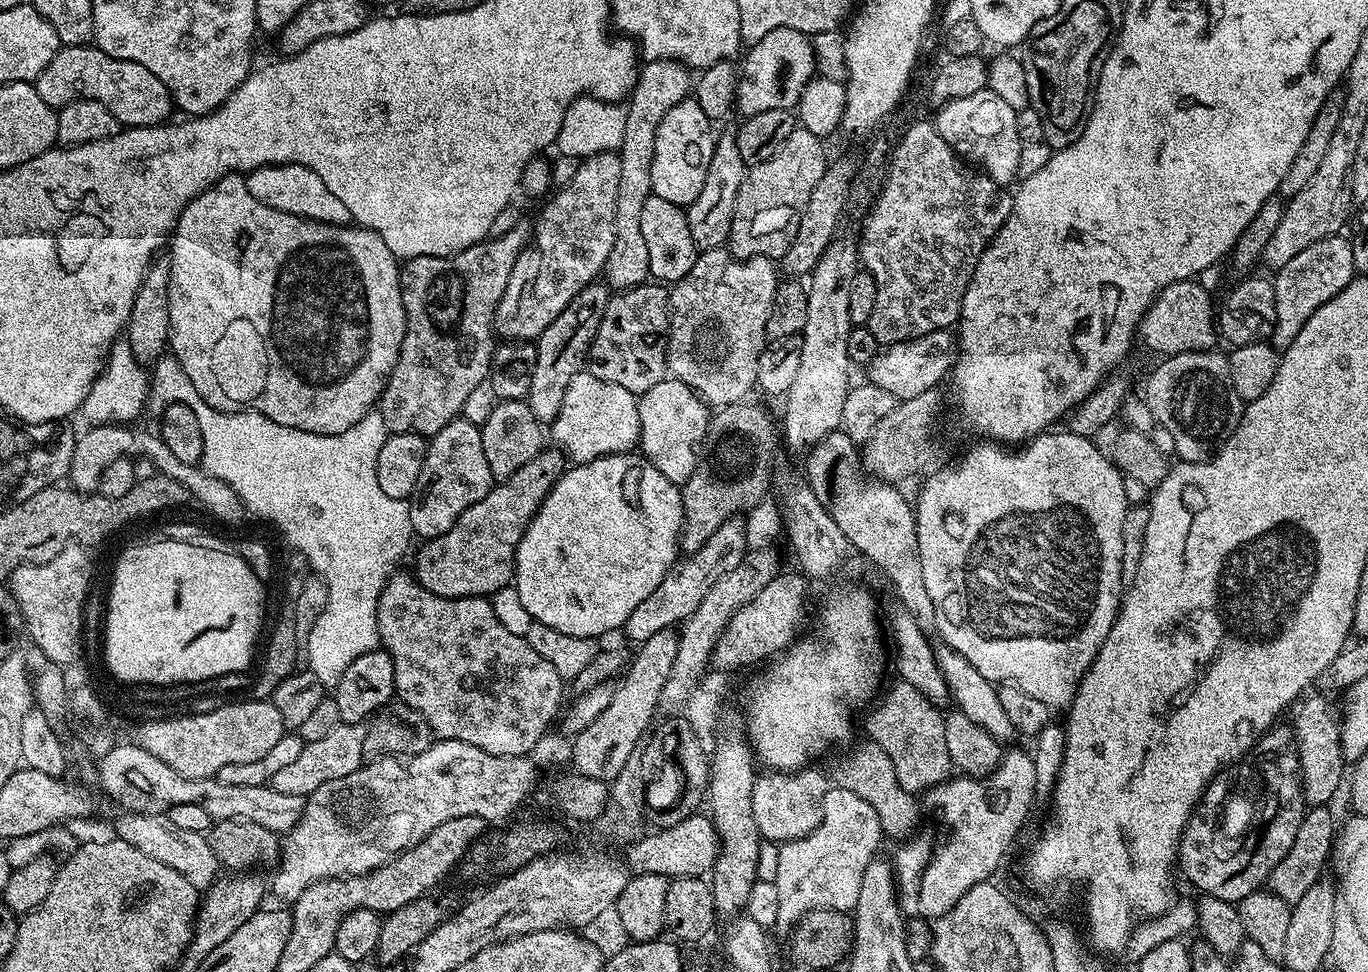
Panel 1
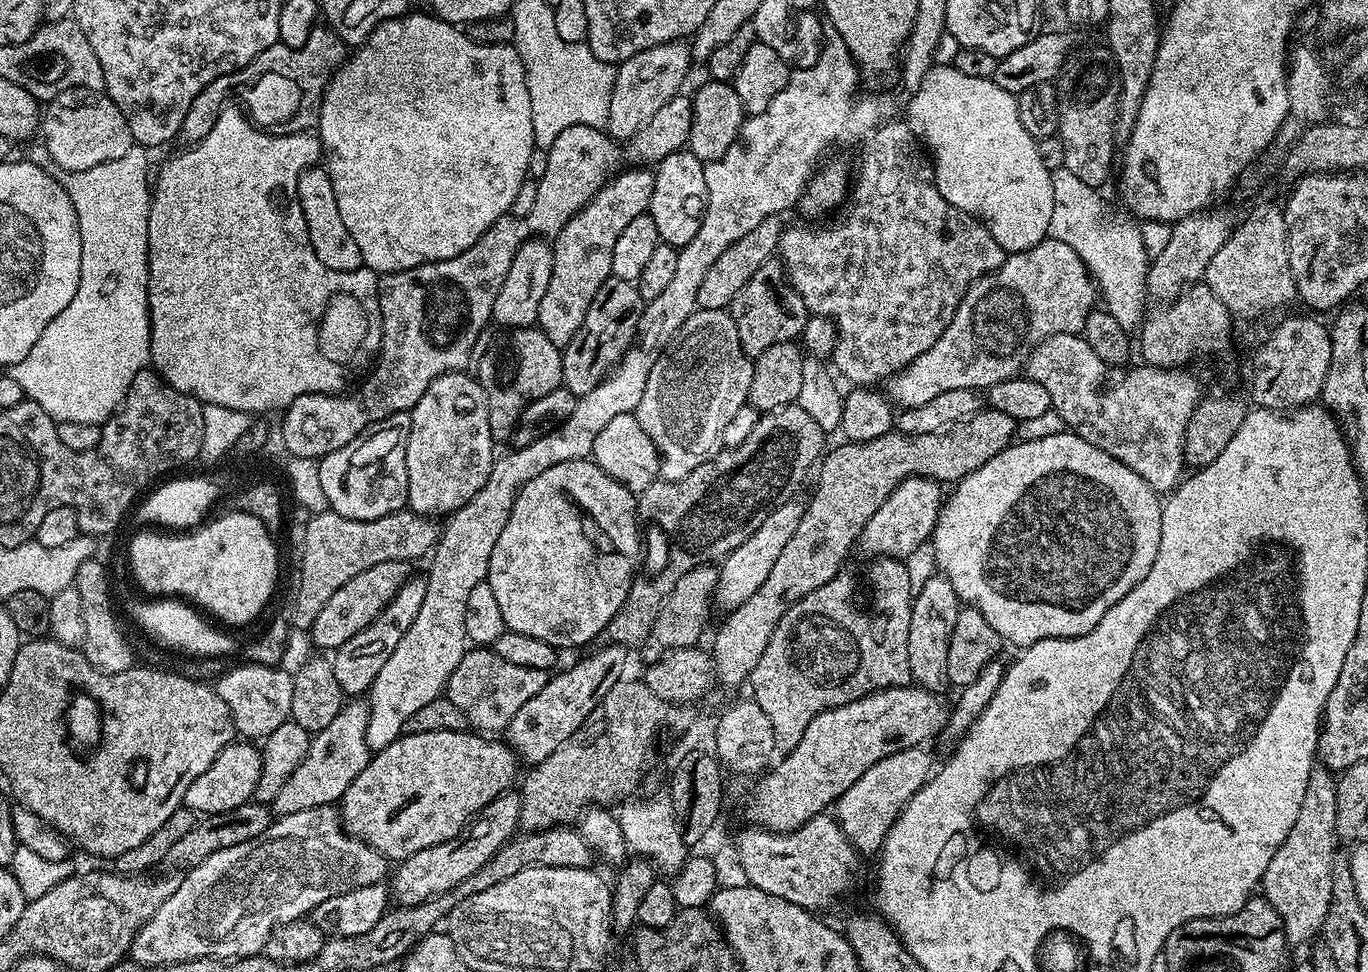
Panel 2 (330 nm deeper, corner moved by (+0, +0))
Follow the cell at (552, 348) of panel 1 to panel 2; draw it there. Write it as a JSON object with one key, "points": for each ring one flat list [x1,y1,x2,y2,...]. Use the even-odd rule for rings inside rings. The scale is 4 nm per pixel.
{"points":[[628,166,615,173,608,181,594,194,594,198,551,241,552,253,554,254,554,270,550,270,550,286,546,286,546,295,542,298,542,306,538,306,538,318,536,324,557,346,563,346,578,334,582,322,586,318,586,310,590,310,590,302,594,302,594,294,612,275,610,257,614,255,614,245,618,243,618,237,622,230,633,218,645,215,650,206,650,198,654,194,654,175,647,167]]}

